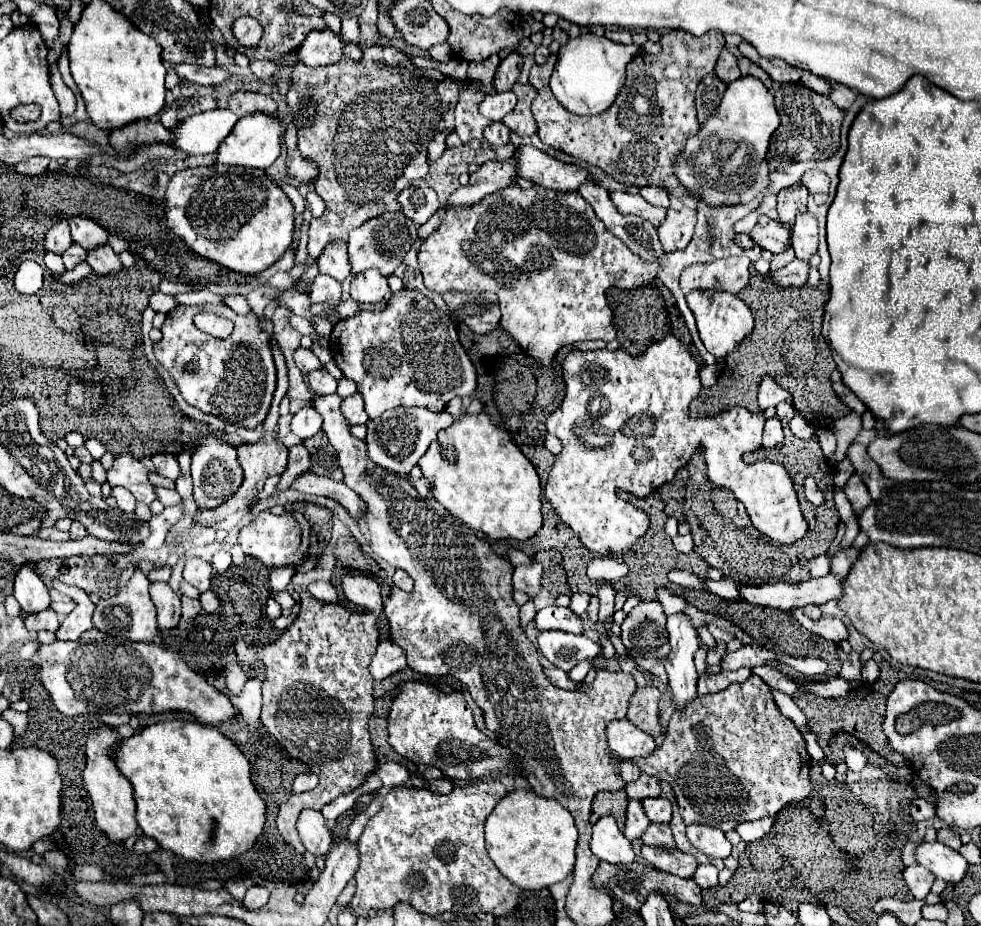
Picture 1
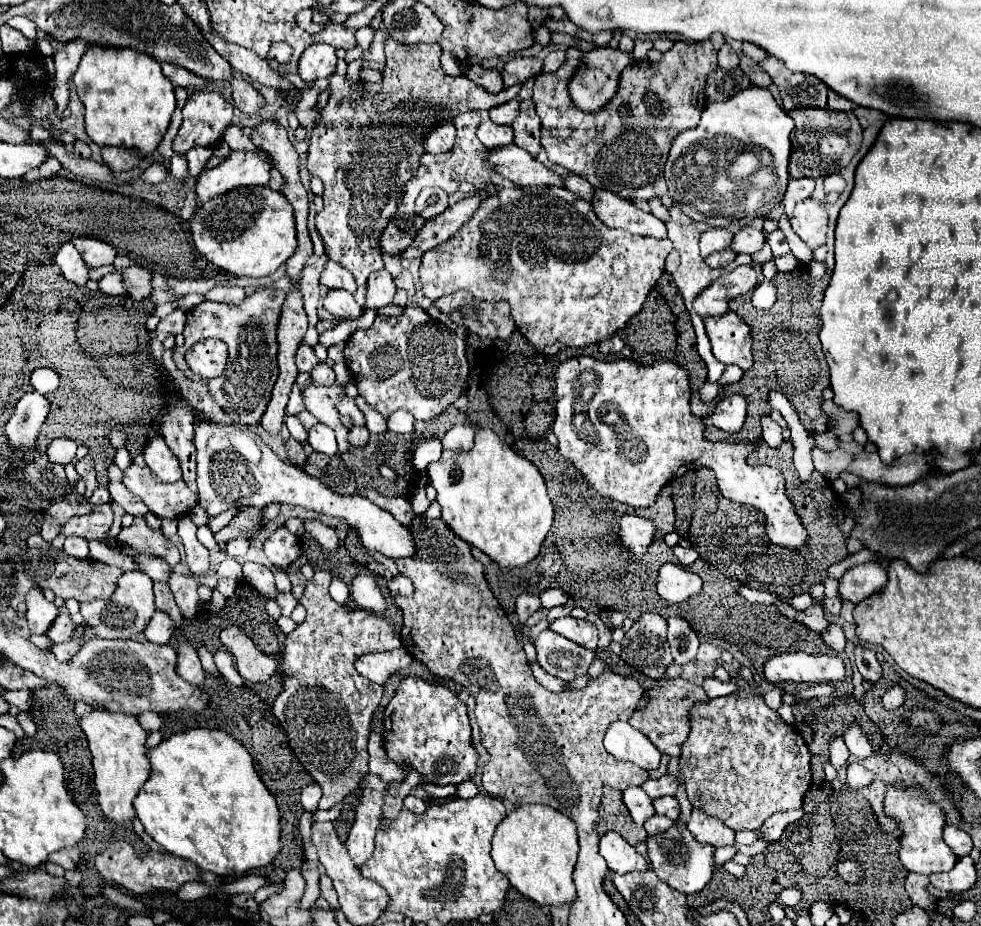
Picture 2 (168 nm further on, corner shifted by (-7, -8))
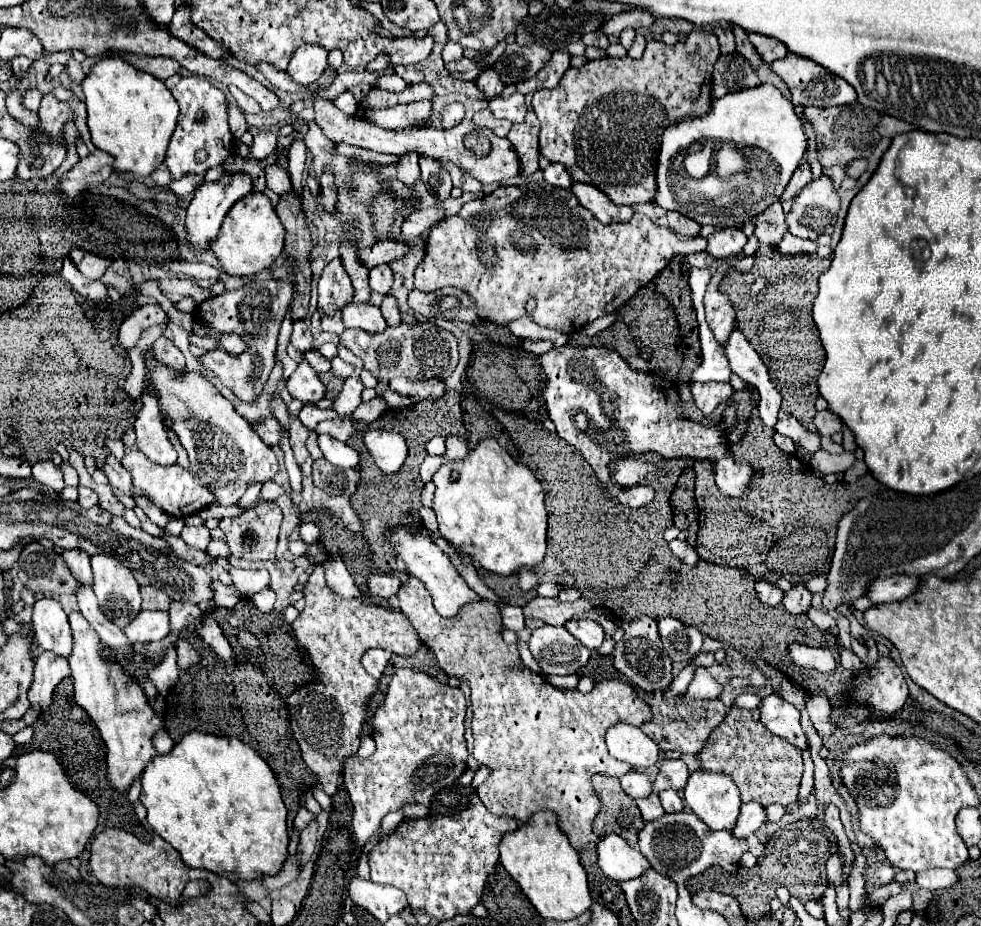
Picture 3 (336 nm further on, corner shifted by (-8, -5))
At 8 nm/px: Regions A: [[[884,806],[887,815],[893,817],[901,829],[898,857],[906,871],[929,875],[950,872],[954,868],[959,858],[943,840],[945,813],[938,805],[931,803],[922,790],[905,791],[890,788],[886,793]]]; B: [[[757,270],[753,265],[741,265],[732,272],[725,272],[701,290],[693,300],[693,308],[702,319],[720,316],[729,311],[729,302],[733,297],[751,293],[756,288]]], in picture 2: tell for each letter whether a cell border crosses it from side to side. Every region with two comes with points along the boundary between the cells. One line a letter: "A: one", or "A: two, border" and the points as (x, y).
A: one
B: one

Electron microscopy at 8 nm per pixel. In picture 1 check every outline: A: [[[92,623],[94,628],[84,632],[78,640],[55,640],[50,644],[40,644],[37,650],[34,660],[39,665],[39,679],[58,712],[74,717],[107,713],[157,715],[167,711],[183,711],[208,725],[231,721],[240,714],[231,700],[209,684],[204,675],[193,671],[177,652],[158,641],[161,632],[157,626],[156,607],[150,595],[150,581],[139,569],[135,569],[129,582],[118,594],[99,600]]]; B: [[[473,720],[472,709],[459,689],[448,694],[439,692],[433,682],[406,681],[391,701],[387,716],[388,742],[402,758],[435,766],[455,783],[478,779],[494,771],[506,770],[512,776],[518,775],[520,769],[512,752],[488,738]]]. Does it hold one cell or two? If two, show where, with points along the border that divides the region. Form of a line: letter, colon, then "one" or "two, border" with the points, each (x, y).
A: two, border (94, 628), (96, 627), (108, 634), (135, 641), (157, 641)
B: one

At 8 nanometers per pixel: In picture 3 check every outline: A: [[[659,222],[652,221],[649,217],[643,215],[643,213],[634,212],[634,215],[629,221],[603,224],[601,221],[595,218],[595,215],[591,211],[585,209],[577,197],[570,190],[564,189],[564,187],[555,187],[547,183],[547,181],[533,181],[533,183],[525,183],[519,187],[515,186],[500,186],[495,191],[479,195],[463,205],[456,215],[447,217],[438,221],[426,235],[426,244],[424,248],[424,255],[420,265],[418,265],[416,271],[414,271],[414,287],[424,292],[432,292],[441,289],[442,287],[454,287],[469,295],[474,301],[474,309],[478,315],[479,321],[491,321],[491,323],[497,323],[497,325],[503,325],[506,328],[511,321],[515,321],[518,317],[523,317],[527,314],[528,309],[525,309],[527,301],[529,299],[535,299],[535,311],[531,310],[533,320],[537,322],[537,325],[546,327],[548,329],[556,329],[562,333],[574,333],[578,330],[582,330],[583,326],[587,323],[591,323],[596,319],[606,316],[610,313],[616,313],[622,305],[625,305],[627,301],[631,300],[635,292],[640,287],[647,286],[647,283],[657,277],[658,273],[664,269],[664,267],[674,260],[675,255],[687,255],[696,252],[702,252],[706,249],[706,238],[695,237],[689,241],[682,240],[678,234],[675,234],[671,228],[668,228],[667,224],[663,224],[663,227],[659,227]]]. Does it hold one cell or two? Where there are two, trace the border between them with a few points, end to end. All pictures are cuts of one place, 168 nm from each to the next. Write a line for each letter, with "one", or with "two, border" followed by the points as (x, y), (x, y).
A: one

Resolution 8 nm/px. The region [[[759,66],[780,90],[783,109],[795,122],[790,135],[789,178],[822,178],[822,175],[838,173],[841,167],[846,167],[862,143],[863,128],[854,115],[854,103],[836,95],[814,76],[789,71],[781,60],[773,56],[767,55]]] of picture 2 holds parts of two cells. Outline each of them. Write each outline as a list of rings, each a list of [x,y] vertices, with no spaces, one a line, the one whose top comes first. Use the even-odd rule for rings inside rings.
[[[767,55],[759,62],[780,90],[783,109],[786,113],[794,108],[827,108],[837,111],[853,111],[854,103],[836,95],[826,84],[814,76],[788,70],[781,60]]]
[[[794,108],[789,111],[795,127],[790,135],[791,153],[788,174],[791,179],[822,178],[838,173],[857,154],[862,143],[860,123],[854,111],[837,111],[827,108]]]

